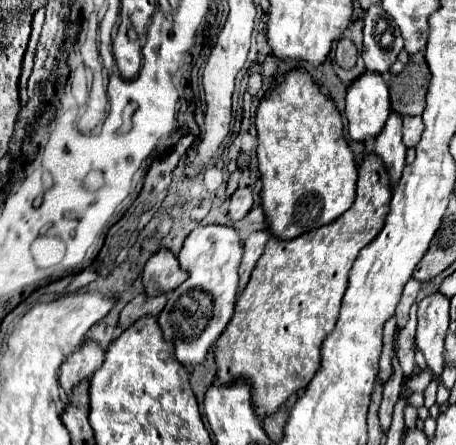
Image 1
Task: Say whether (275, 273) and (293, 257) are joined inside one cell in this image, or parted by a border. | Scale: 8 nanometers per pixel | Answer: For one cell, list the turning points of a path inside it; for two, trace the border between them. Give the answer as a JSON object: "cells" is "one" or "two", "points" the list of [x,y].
{"cells":"one","points":[[287,270]]}

